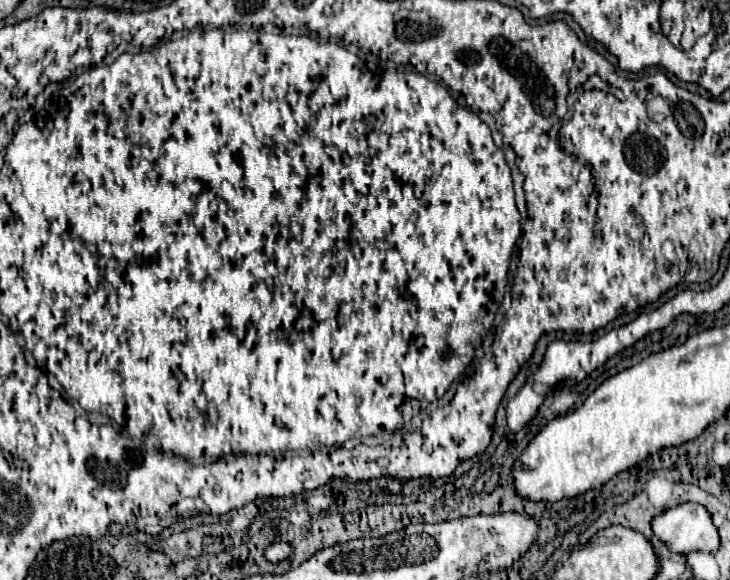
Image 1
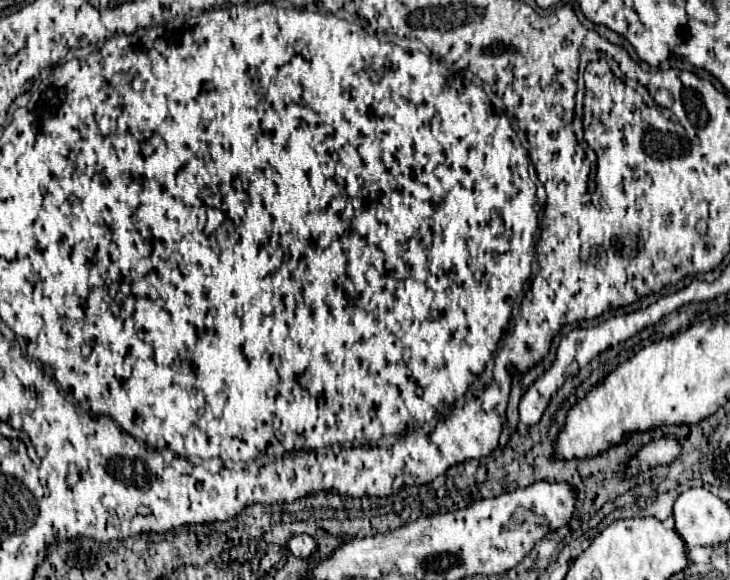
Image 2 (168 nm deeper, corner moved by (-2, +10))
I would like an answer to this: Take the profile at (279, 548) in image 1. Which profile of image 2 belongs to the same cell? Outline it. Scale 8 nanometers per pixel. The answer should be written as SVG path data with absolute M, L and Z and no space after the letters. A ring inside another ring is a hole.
M294 535L288 543L288 549L298 557L298 559L310 559L312 553L316 551L316 541L310 535Z

